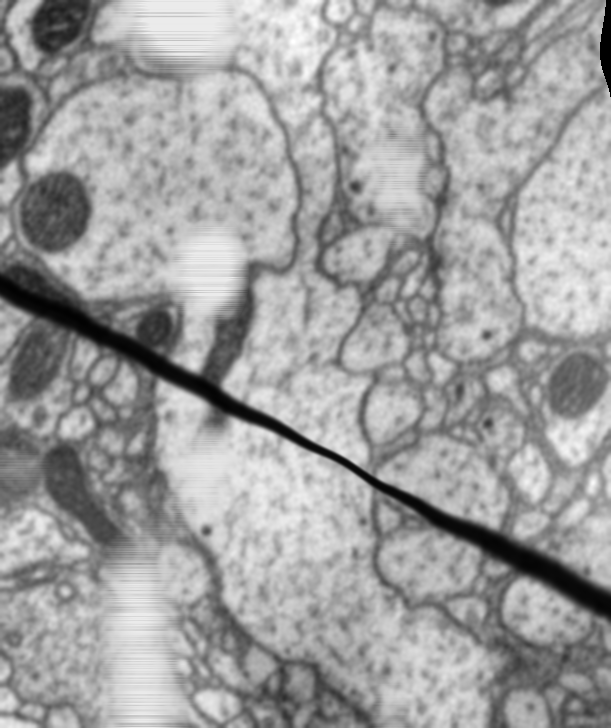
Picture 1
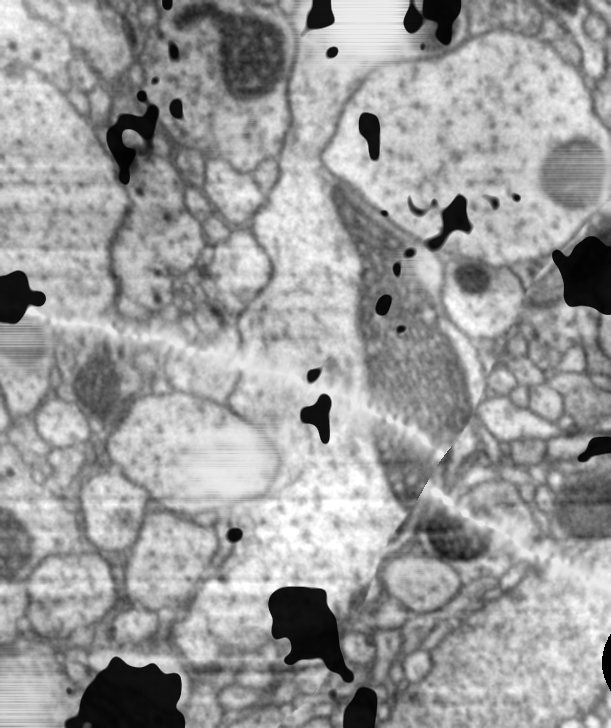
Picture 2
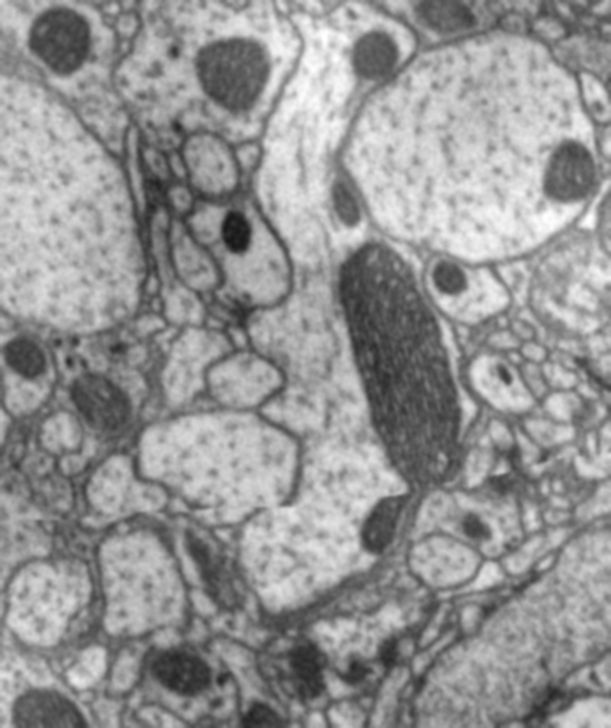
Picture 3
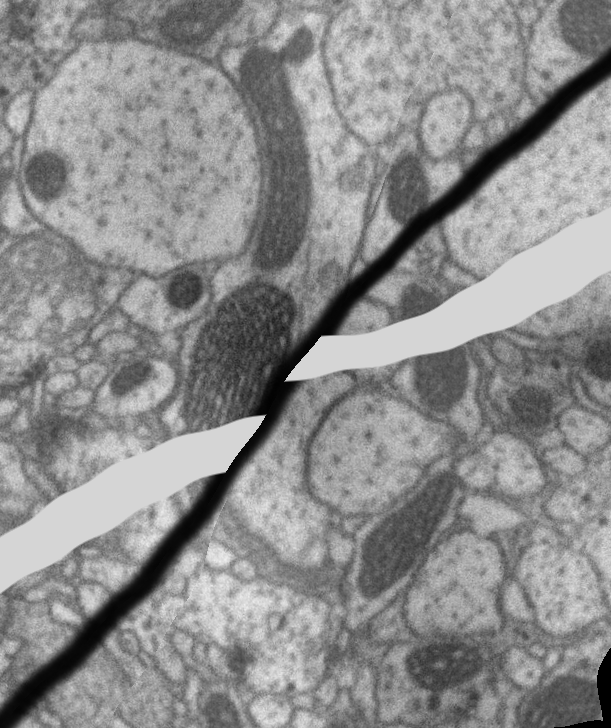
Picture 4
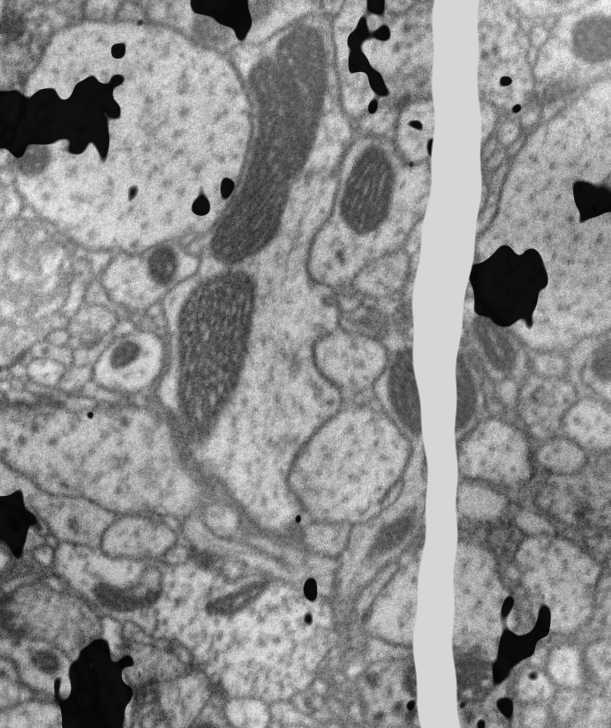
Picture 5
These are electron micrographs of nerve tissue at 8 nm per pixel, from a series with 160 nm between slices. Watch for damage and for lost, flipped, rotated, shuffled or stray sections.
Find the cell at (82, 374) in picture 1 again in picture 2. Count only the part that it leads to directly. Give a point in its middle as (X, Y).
(543, 401)

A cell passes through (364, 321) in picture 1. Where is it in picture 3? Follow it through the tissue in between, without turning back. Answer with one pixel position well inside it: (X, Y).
(254, 270)

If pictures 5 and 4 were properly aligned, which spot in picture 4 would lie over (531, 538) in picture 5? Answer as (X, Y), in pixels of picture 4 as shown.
(526, 535)

